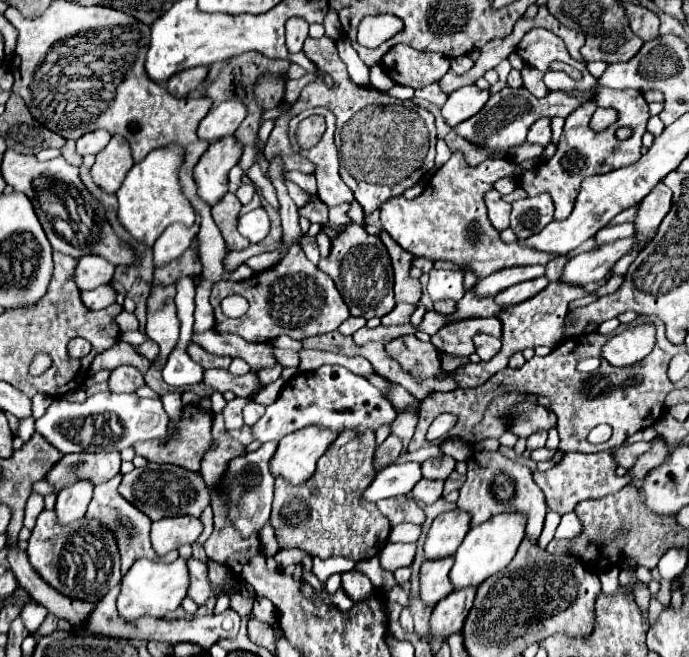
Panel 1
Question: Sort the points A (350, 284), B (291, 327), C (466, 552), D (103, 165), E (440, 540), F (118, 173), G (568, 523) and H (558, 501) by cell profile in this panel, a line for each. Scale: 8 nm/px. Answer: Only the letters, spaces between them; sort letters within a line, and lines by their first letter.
A
B
C
D F
E
G
H

